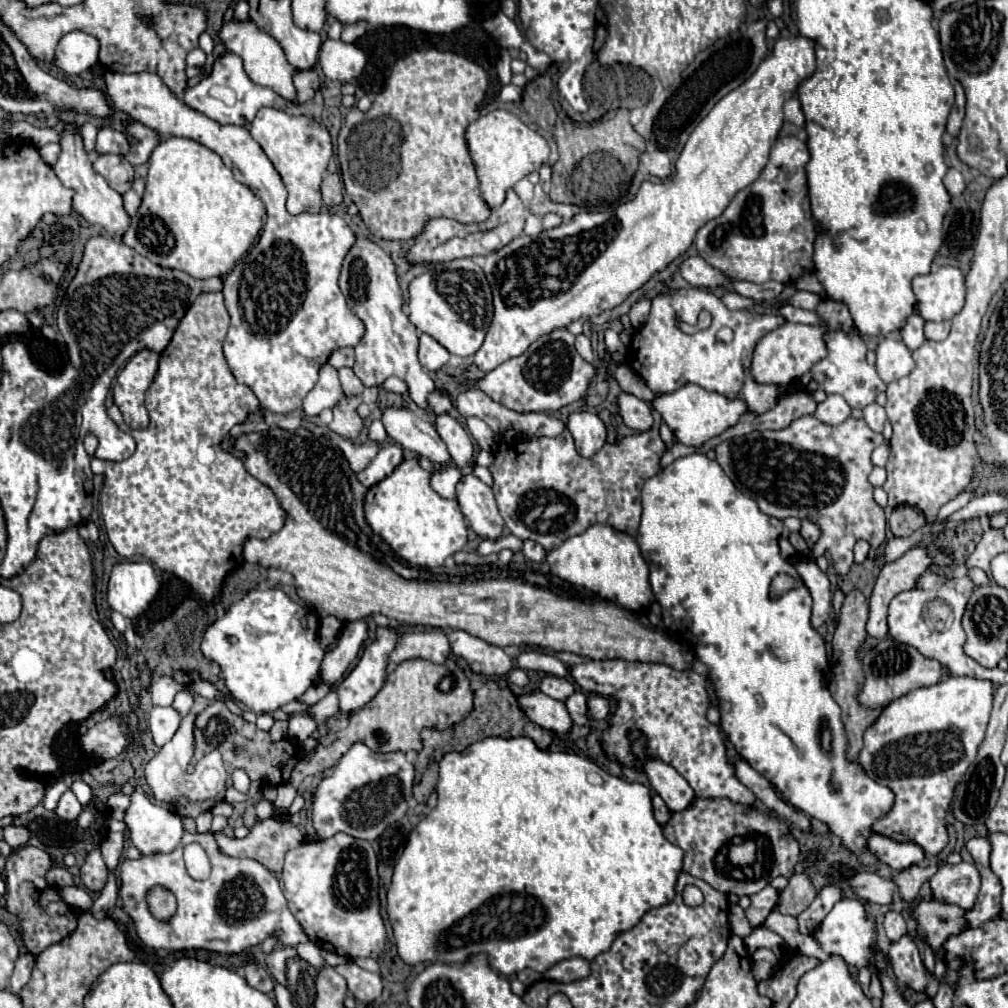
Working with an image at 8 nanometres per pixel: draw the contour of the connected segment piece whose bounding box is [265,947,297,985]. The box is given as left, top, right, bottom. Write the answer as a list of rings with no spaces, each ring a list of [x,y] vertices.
[[[279,947],[279,949],[271,951],[271,953],[265,957],[265,963],[267,963],[271,975],[273,975],[279,983],[283,983],[283,985],[285,985],[285,961],[287,961],[289,957],[295,957],[295,955],[297,955],[295,947]]]

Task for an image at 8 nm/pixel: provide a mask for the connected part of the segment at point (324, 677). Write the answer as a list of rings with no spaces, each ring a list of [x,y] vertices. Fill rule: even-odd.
[[[351,621],[347,623],[339,637],[337,643],[331,651],[325,653],[323,663],[321,663],[321,673],[319,673],[319,683],[335,685],[343,679],[345,671],[349,665],[359,657],[359,651],[363,643],[369,637],[369,625],[367,621]]]

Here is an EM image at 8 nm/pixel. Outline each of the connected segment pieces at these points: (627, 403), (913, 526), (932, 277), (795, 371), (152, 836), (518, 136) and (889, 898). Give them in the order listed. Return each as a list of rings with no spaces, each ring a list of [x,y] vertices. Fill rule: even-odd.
[[[621,393],[619,395],[619,413],[621,413],[625,425],[631,427],[633,431],[643,433],[653,427],[653,417],[651,417],[649,405],[643,399]]]
[[[903,505],[903,507],[897,507],[893,511],[893,515],[889,517],[889,529],[897,535],[897,537],[909,537],[913,535],[917,529],[923,527],[925,523],[925,515],[921,515],[921,511],[917,511],[915,507],[909,507],[909,505]]]
[[[945,265],[937,273],[915,277],[913,293],[925,321],[951,319],[965,305],[965,275],[959,267]]]
[[[785,323],[777,327],[775,331],[767,333],[753,351],[753,361],[749,367],[749,373],[755,383],[763,385],[787,385],[793,379],[805,375],[817,361],[821,361],[827,355],[825,341],[823,341],[823,329],[813,325],[801,325],[801,323]]]
[[[141,789],[131,795],[125,823],[129,827],[131,845],[137,847],[141,855],[171,853],[183,835],[181,817],[173,809],[151,803]]]
[[[495,109],[487,115],[481,115],[467,127],[465,139],[477,169],[483,199],[487,201],[489,207],[499,207],[505,201],[505,193],[509,187],[513,187],[519,179],[523,179],[531,171],[539,169],[541,163],[549,159],[547,141],[537,131],[531,131],[517,115],[505,109]]]
[[[859,873],[851,879],[851,885],[857,897],[879,903],[879,905],[893,905],[897,895],[895,881],[879,877],[877,873]]]

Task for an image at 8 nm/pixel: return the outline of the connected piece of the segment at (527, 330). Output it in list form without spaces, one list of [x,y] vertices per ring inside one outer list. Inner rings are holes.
[[[779,23],[779,27],[781,37],[777,39],[773,53],[743,85],[727,93],[689,135],[685,151],[679,157],[683,159],[683,165],[677,165],[675,177],[667,177],[661,183],[643,181],[635,197],[627,203],[619,203],[615,211],[577,213],[555,229],[543,231],[537,237],[519,235],[503,249],[485,255],[483,271],[493,291],[495,315],[481,349],[473,355],[473,363],[479,369],[485,373],[493,371],[493,367],[499,367],[507,359],[523,355],[533,339],[549,335],[549,331],[557,331],[561,327],[567,329],[577,319],[591,319],[621,305],[655,273],[667,269],[679,255],[683,255],[691,247],[697,229],[719,217],[733,195],[759,177],[767,163],[771,143],[783,125],[783,103],[795,95],[797,85],[815,69],[813,41],[805,37],[791,39],[785,25]]]

